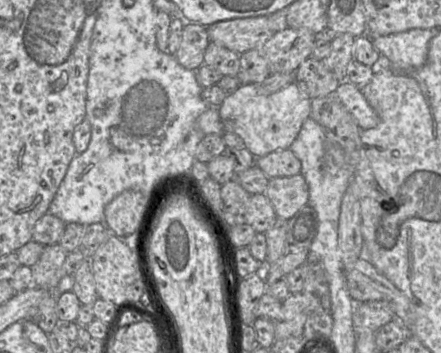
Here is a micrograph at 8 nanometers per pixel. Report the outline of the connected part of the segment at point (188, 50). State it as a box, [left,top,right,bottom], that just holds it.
[174,23,209,72]

